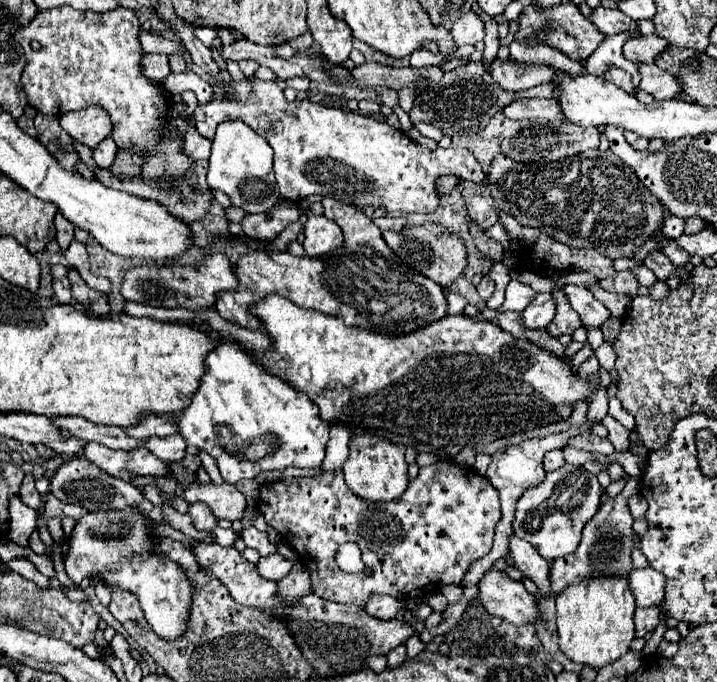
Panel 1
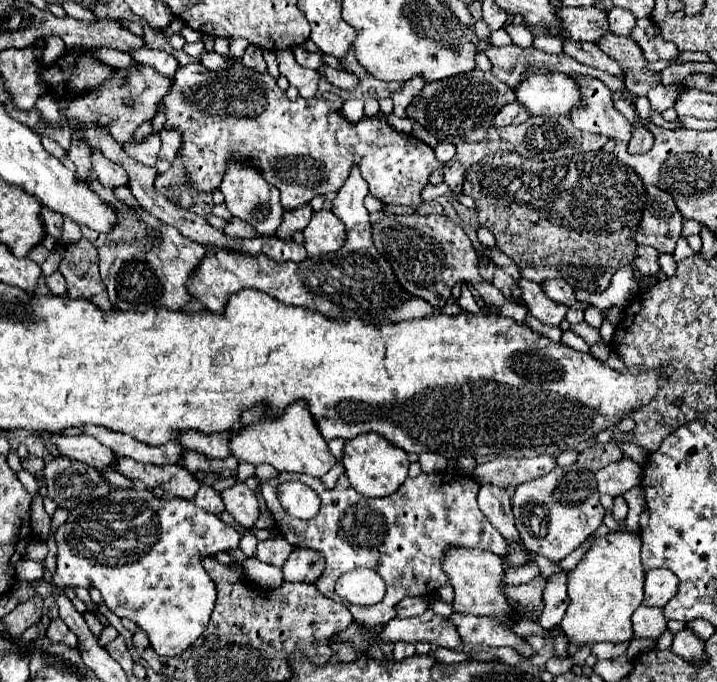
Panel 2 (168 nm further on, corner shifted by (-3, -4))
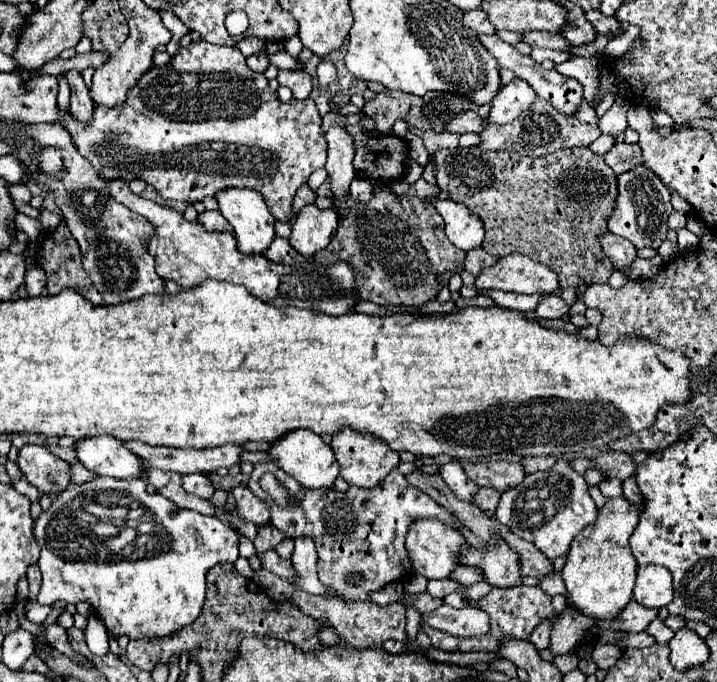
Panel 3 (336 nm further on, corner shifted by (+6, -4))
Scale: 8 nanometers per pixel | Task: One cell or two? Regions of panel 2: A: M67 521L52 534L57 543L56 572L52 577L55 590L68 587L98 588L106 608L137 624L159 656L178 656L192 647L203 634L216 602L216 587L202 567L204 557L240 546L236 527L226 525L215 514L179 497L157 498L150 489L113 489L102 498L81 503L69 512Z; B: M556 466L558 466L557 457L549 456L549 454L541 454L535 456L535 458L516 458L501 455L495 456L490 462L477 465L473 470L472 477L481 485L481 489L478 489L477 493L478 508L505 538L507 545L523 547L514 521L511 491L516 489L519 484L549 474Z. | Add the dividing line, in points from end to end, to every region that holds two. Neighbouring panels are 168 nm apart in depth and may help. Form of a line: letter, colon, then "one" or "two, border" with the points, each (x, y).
A: one
B: two, border (481, 485), (490, 482), (511, 490)

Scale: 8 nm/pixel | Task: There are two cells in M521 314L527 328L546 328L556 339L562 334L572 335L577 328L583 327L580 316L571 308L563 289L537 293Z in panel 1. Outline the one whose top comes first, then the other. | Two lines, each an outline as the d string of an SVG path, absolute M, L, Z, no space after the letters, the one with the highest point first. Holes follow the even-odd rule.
M563 289L554 290L551 293L557 304L557 311L552 322L546 327L546 331L556 339L562 334L572 335L577 328L583 327L580 316L571 308Z
M537 293L534 300L521 312L527 328L546 328L556 316L557 304L552 293Z

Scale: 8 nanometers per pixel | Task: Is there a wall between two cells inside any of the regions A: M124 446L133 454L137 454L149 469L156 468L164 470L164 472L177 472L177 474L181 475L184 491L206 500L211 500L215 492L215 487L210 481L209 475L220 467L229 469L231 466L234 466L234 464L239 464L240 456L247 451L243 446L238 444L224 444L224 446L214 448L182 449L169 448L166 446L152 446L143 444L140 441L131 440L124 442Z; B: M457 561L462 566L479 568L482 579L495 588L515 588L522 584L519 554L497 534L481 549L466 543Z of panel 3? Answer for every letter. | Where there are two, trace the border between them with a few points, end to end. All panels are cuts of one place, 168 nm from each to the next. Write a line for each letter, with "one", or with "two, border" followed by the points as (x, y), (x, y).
A: two, border (181, 475), (196, 471), (208, 475)
B: one

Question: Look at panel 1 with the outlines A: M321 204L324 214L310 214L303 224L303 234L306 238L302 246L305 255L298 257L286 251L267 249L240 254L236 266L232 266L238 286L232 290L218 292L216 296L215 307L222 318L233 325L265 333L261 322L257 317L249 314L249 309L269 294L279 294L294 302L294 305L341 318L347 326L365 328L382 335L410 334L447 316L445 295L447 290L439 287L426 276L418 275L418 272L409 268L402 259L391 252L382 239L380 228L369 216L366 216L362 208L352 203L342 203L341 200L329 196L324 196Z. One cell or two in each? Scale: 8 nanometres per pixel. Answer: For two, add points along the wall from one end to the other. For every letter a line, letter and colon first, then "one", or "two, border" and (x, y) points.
A: two, border (324, 215), (339, 226), (342, 242), (323, 254), (305, 255)

